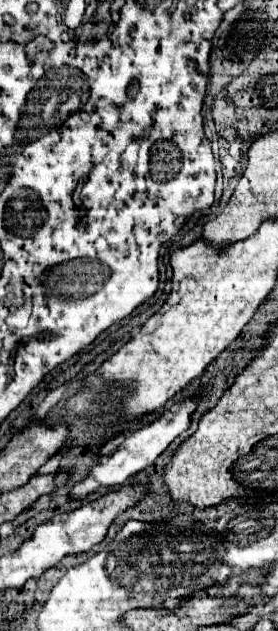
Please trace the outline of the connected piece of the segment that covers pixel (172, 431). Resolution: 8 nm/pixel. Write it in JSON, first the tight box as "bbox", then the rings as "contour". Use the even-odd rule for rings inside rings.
{"bbox":[71,399,197,499],"contour":[[[187,399],[187,401],[183,401],[183,403],[175,403],[173,407],[165,409],[163,415],[157,417],[153,423],[143,425],[141,429],[133,431],[133,433],[121,443],[121,447],[119,447],[115,453],[111,453],[109,457],[103,457],[101,463],[95,465],[95,467],[91,469],[91,473],[89,473],[81,483],[77,483],[77,485],[71,489],[71,497],[73,497],[73,499],[85,499],[89,493],[95,493],[95,491],[99,491],[99,489],[123,485],[129,477],[133,477],[135,473],[139,473],[139,471],[147,469],[149,465],[153,465],[153,461],[169,447],[169,443],[171,443],[177,435],[181,435],[183,431],[189,429],[191,415],[193,415],[195,407],[197,407],[195,399]]]}

